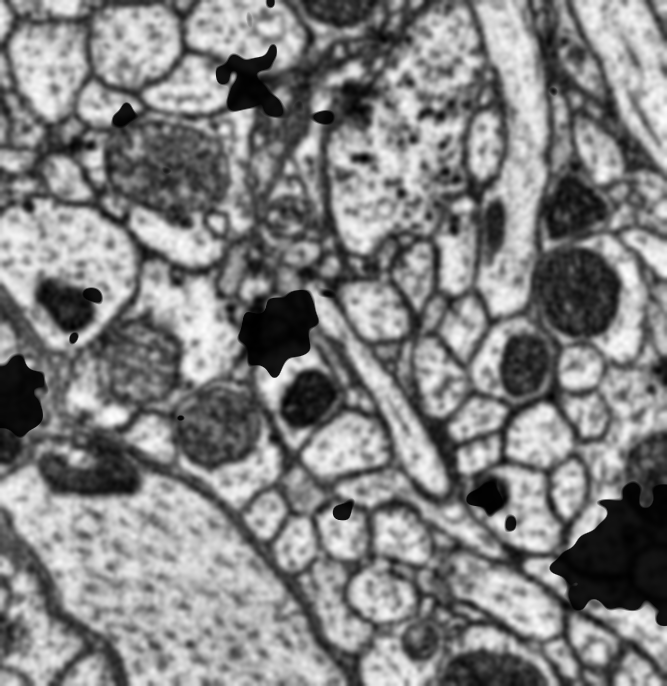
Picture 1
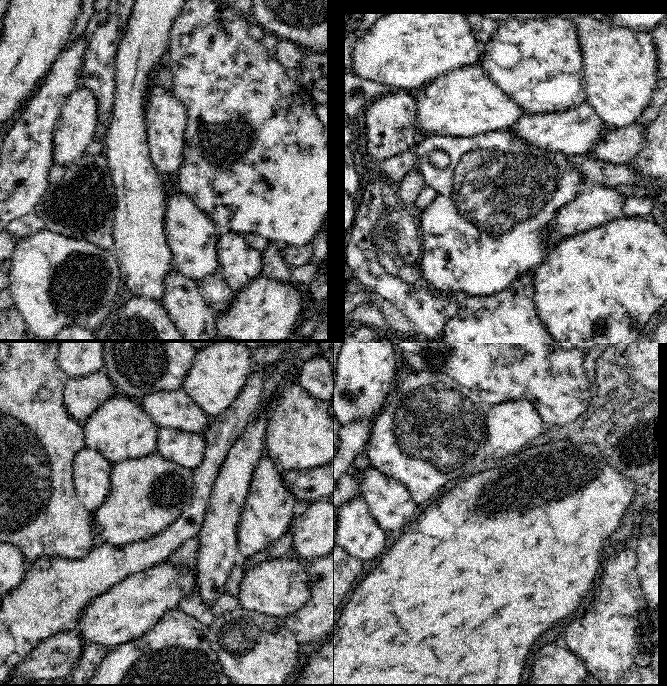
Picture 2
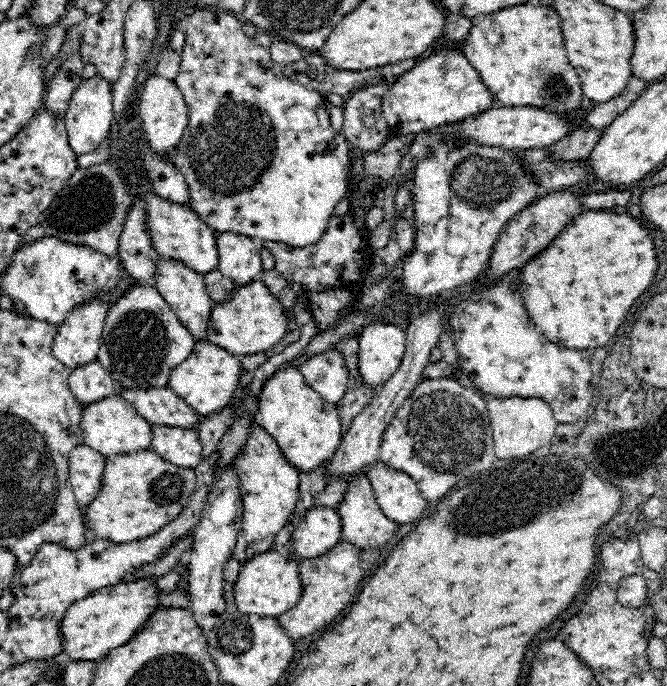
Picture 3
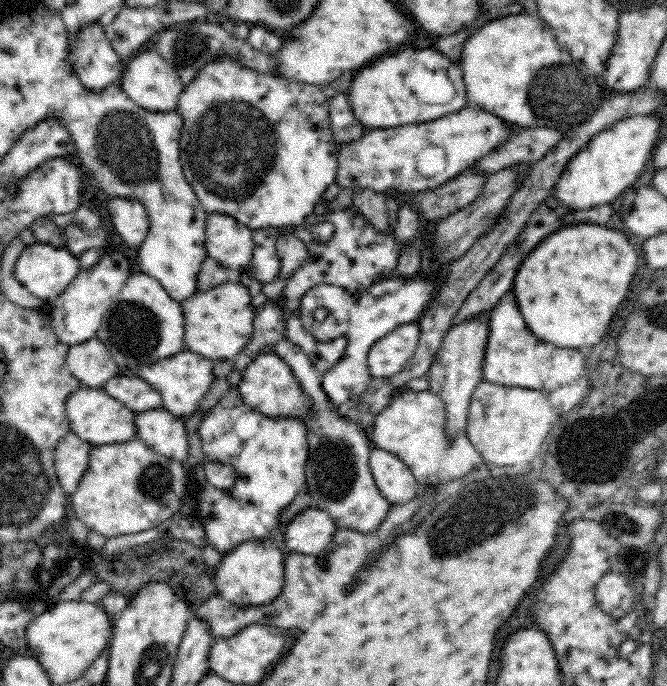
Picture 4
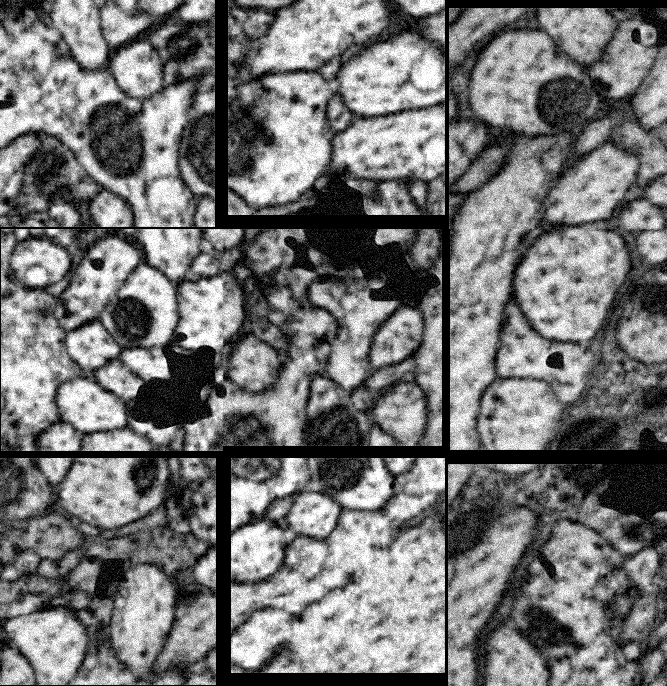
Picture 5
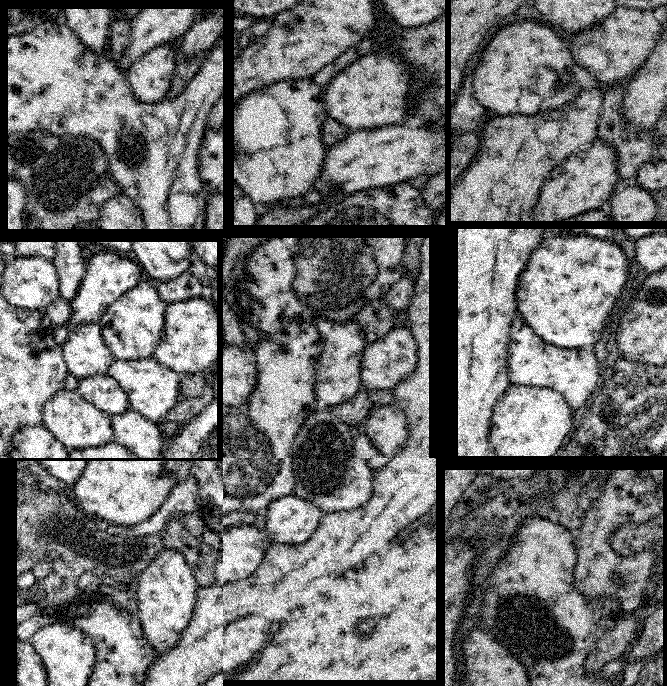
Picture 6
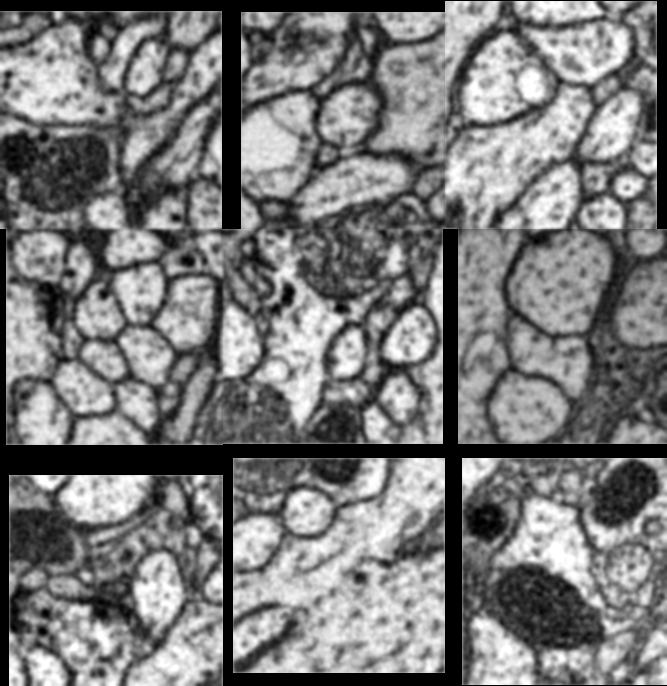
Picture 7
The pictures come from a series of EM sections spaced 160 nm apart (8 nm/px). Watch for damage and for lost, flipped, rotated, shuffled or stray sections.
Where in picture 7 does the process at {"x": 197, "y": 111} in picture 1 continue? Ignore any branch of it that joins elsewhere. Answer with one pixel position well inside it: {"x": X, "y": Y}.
{"x": 345, "y": 119}

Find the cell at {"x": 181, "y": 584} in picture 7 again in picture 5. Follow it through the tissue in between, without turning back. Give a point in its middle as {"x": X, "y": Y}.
{"x": 146, "y": 602}

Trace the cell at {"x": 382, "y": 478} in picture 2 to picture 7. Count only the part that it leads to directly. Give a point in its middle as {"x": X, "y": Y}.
{"x": 382, "y": 433}

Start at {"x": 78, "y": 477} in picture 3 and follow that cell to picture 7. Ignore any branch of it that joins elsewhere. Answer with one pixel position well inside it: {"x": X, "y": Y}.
{"x": 44, "y": 423}

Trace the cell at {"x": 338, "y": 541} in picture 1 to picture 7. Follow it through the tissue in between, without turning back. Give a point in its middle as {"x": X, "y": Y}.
{"x": 306, "y": 513}

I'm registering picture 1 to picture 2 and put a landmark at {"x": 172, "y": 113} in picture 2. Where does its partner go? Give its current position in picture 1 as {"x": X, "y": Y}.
{"x": 487, "y": 118}

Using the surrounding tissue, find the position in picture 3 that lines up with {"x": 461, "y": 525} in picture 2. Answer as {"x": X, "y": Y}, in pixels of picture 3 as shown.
{"x": 471, "y": 527}

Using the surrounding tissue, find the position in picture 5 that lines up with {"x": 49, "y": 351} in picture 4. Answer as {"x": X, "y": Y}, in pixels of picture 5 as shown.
{"x": 49, "y": 345}

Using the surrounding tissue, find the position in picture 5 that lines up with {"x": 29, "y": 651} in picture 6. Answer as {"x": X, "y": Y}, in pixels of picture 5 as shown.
{"x": 6, "y": 646}

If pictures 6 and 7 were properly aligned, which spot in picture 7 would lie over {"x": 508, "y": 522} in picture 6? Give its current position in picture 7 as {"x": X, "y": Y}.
{"x": 529, "y": 508}

